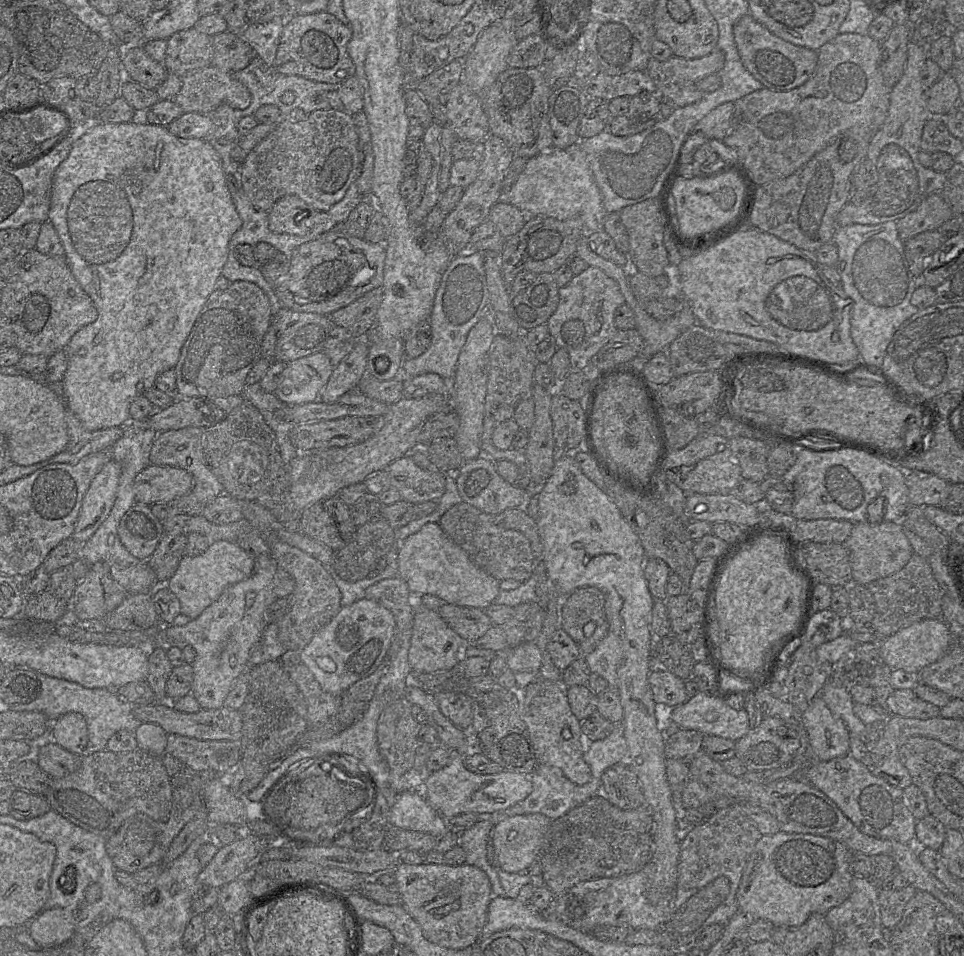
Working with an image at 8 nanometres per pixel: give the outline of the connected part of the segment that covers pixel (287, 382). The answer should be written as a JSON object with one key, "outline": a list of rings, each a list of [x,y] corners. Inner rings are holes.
{"outline":[[[323,351],[290,361],[273,393],[286,405],[314,402],[326,386],[333,368]]]}

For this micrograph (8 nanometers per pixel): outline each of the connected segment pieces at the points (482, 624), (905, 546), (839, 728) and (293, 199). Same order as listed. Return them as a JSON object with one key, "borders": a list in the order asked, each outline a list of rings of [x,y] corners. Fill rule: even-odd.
{"borders":[[[[445,603],[437,612],[464,642],[475,641],[493,626],[485,610],[480,608]]],[[[883,521],[879,524],[854,523],[851,535],[844,544],[850,553],[852,583],[865,586],[900,571],[914,554],[900,521]]],[[[821,697],[810,702],[798,717],[798,723],[807,733],[810,754],[815,761],[829,761],[849,754],[850,732]]],[[[285,195],[268,211],[268,227],[275,233],[304,236],[313,226],[314,210],[298,196]]]]}

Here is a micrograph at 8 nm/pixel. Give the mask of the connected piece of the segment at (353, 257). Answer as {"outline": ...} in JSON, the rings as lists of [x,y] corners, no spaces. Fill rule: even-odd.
{"outline":[[[330,230],[294,249],[288,272],[275,280],[273,289],[280,307],[330,315],[373,288],[382,287],[385,258],[384,244]]]}

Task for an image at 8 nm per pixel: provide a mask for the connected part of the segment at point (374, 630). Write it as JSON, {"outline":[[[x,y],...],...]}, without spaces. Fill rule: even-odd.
{"outline":[[[362,598],[343,606],[300,652],[323,691],[341,695],[352,684],[372,674],[387,658],[395,634],[393,614],[379,603]]]}

